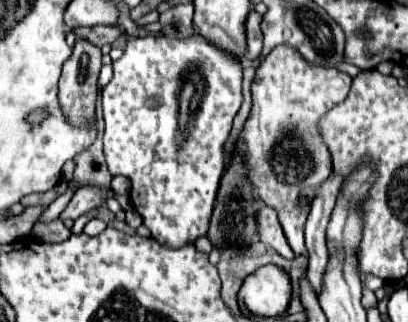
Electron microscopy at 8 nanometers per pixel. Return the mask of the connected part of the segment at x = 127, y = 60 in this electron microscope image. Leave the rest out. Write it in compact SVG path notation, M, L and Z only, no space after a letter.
M195 33L195 37L187 41L171 41L163 35L147 35L147 37L135 37L127 41L125 53L119 61L113 61L113 79L107 87L101 89L103 97L103 117L105 117L105 159L109 165L111 175L125 175L131 179L131 203L137 209L137 213L143 217L143 225L151 231L151 237L159 241L161 245L167 245L171 249L181 249L185 245L195 243L197 237L203 237L207 233L207 221L211 217L211 209L215 203L215 189L219 187L219 177L223 173L223 145L229 139L231 123L239 111L243 102L242 81L243 68L251 67L252 62L247 59L231 59L229 53L223 53L215 47L211 47L209 41L205 41L201 35Z

